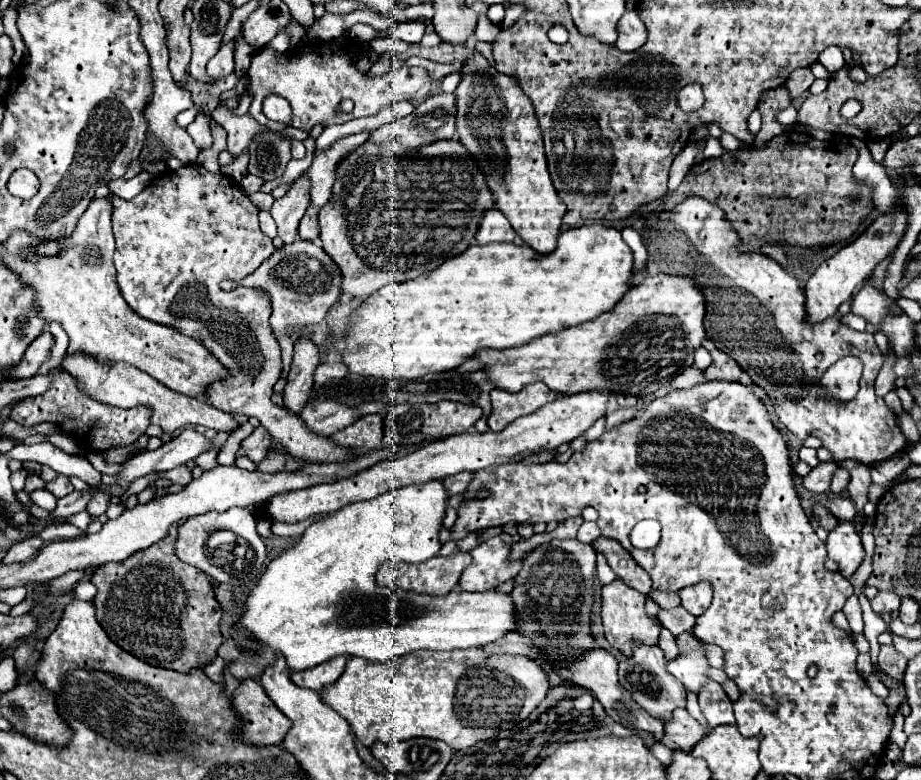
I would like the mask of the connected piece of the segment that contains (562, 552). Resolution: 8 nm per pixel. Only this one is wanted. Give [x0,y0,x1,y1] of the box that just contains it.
[512,539,596,655]

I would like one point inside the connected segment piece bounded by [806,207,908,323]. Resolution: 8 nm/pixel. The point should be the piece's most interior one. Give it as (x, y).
(835, 280)

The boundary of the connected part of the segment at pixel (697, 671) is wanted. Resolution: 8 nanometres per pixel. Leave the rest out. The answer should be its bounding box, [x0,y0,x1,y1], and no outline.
[668,633,710,691]

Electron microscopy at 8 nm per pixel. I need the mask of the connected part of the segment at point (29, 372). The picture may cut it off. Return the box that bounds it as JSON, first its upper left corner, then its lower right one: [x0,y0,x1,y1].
[4,331,54,379]

